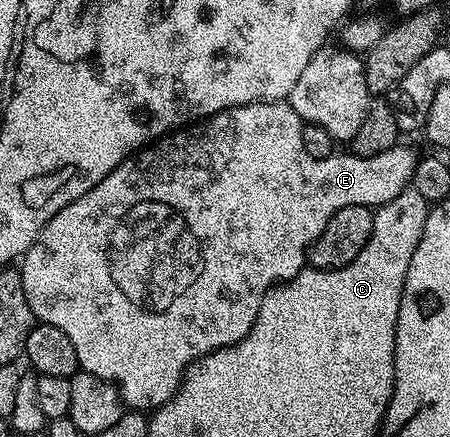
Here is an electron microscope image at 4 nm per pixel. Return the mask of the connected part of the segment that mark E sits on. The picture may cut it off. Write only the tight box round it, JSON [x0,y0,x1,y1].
[20,101,416,413]

